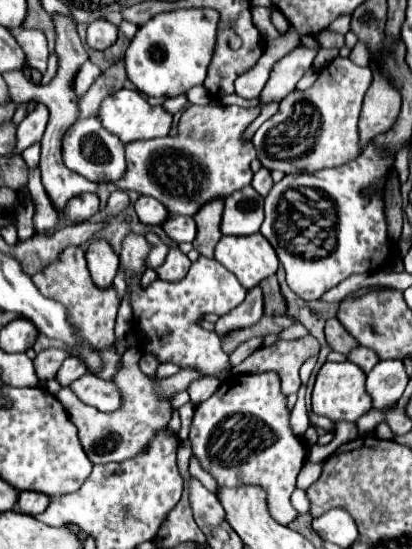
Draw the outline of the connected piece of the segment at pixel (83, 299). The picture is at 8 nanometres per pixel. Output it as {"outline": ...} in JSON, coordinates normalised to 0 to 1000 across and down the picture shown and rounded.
{"outline":[[[167,450],[163,457],[148,461],[143,475],[124,479],[119,486],[109,486],[100,497],[80,501],[85,523],[114,537],[114,545],[133,545],[143,548],[167,574],[167,585],[177,588],[177,603],[182,614],[216,632],[235,632],[235,636],[255,636],[269,632],[279,625],[279,577],[284,577],[284,563],[289,563],[289,545],[274,523],[265,523],[260,530],[240,530],[211,494],[211,475],[206,475],[206,461],[192,450]]]}

